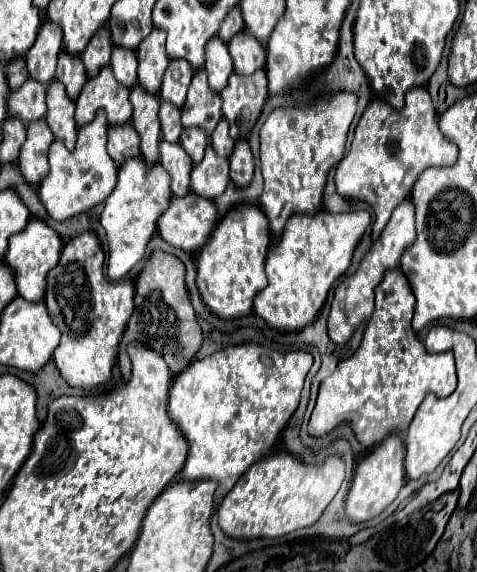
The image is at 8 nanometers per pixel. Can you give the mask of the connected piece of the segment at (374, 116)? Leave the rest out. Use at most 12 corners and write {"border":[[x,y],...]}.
{"border":[[425,87],[375,99],[337,165],[337,193],[375,209],[373,239],[427,167],[459,149]]}

